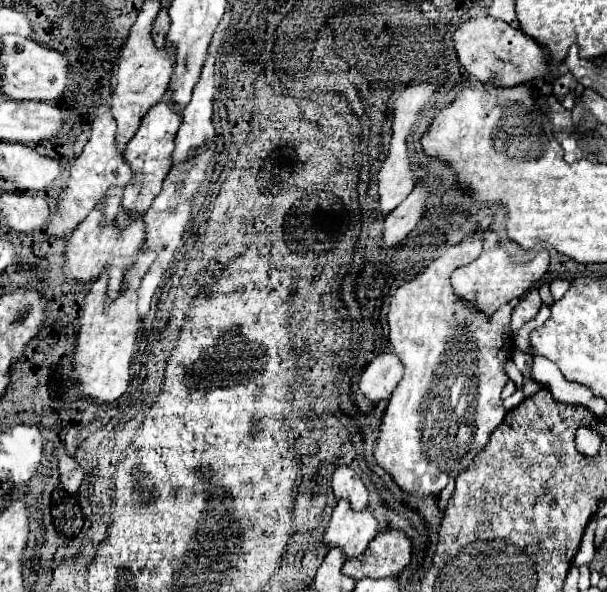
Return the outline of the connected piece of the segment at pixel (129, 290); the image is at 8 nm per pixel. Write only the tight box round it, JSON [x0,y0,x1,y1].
[74,250,156,402]

